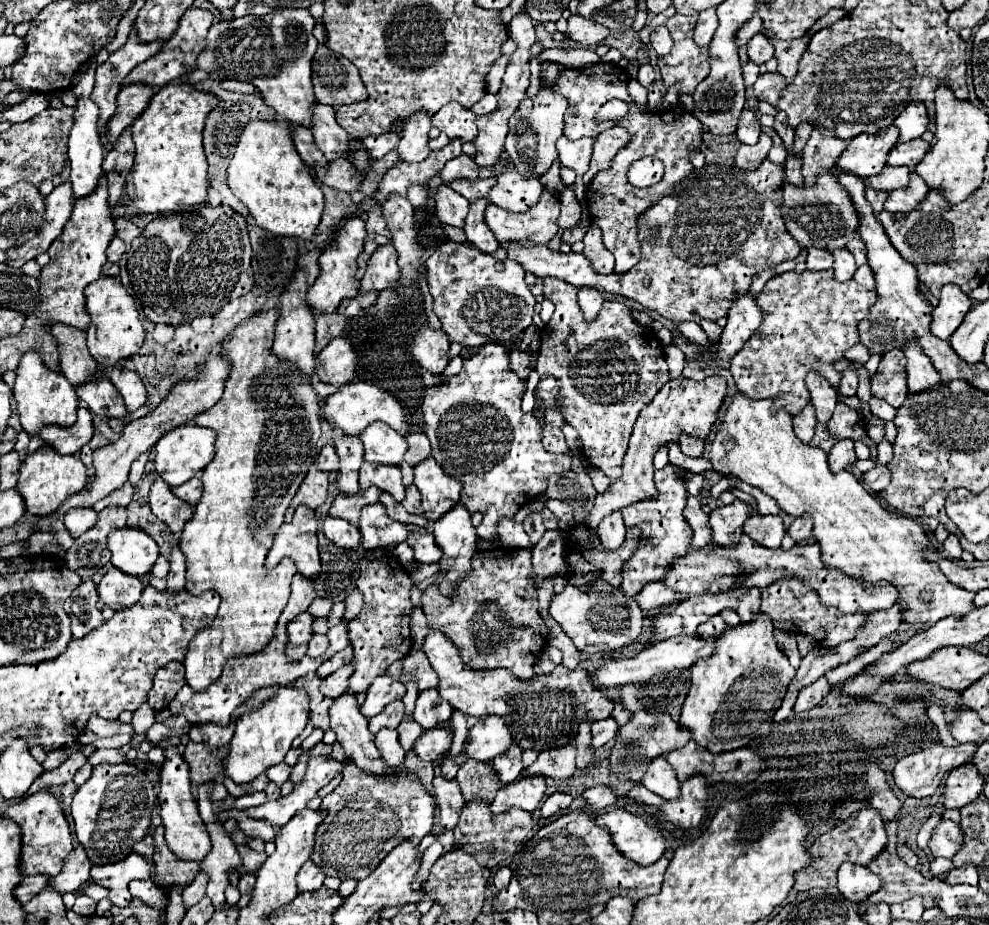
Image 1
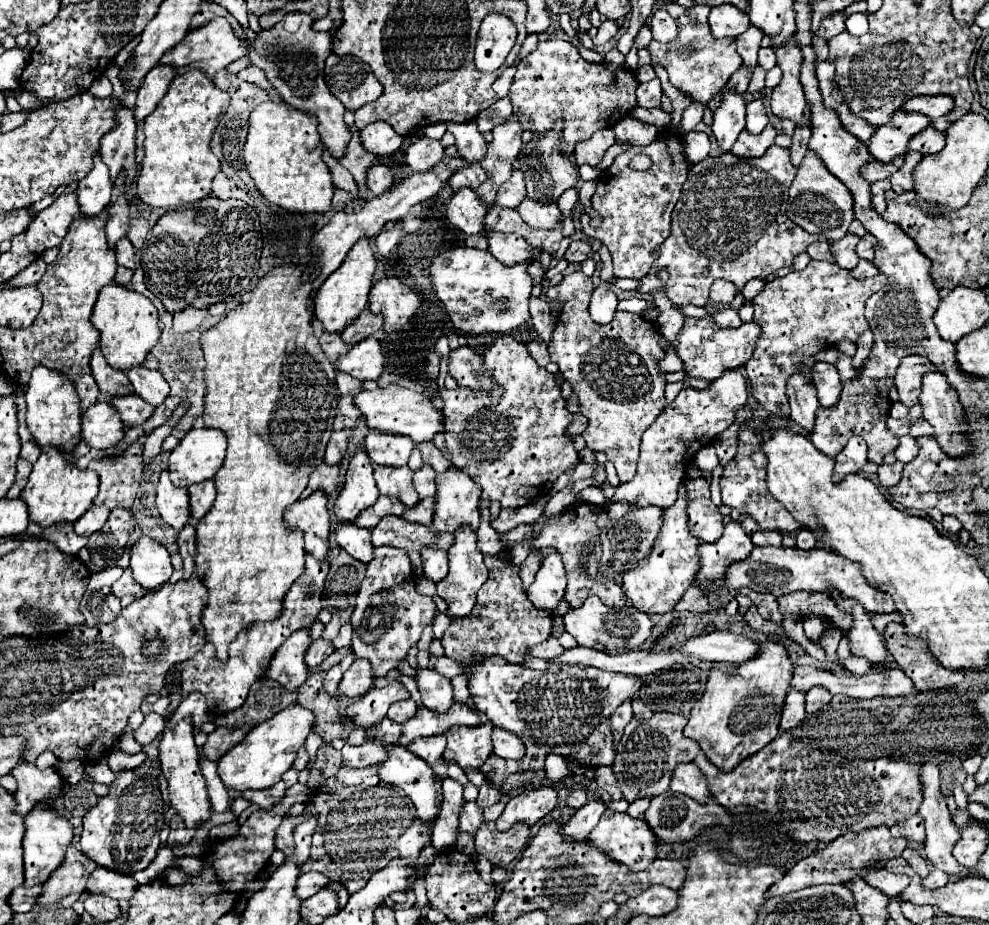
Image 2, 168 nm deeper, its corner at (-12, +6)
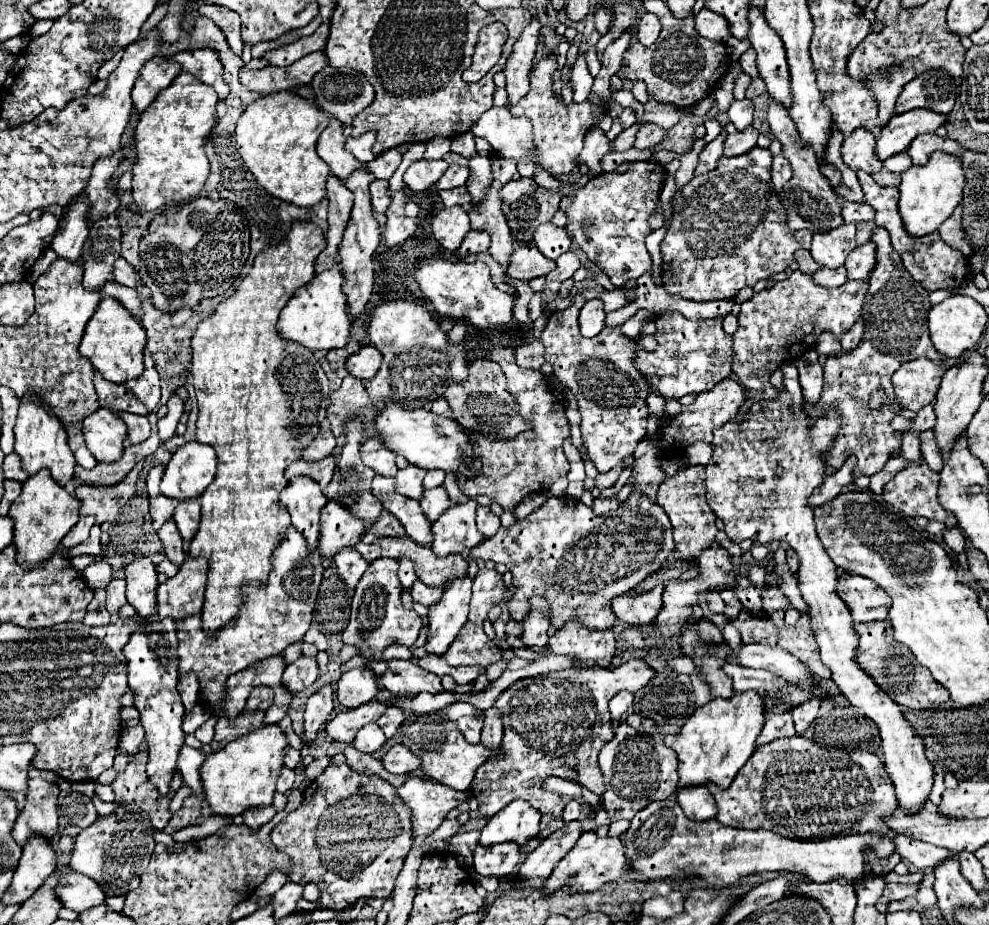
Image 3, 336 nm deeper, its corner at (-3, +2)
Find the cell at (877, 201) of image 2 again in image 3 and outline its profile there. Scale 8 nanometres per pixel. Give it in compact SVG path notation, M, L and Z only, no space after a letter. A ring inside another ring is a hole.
M843 203L843 221L845 223L865 223L873 219L875 209L869 203Z

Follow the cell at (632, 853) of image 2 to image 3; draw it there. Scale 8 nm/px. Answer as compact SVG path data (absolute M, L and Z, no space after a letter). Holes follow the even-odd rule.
M587 831L579 837L573 851L569 851L561 859L561 863L555 867L551 877L545 881L543 893L551 895L551 893L561 891L565 887L571 893L589 893L589 891L595 891L609 881L623 877L623 873L627 873L627 871L629 871L629 863L625 859L625 847L623 847L621 837L599 837L597 833Z

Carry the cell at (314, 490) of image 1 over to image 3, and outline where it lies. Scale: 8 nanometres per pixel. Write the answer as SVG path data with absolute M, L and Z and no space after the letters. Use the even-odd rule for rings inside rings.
M327 457L325 461L295 461L291 463L287 469L285 469L285 477L287 479L293 479L297 475L307 475L311 479L315 479L321 489L325 489L331 481L331 475L333 475L333 469L335 469L335 459L333 457Z

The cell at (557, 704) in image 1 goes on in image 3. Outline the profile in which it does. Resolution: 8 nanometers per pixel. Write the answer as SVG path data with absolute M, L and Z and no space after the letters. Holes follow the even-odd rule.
M631 659L617 669L581 669L571 667L559 671L559 677L529 677L519 679L505 693L501 693L495 705L503 711L503 759L489 759L481 765L471 783L471 795L479 803L479 813L485 819L497 815L511 799L527 799L541 811L539 839L549 837L563 827L563 799L557 793L545 791L543 781L547 777L561 777L575 781L597 795L605 793L603 775L597 763L597 755L605 743L613 739L613 721L607 703L619 691L639 691L651 679L655 671L643 659Z

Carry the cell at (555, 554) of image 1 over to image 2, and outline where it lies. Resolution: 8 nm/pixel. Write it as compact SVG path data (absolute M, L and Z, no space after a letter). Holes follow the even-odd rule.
M550 553L544 557L534 583L528 589L530 601L538 609L554 611L554 607L564 597L564 589L566 589L566 571L564 571L564 563L562 563L562 555Z

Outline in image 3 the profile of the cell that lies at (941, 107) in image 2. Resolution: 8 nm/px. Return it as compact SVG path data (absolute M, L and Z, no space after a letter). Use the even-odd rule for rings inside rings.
M933 69L933 73L921 73L909 81L895 105L895 113L905 113L911 109L931 109L937 113L951 113L957 99L957 81L949 77L949 73L941 73L941 69Z

